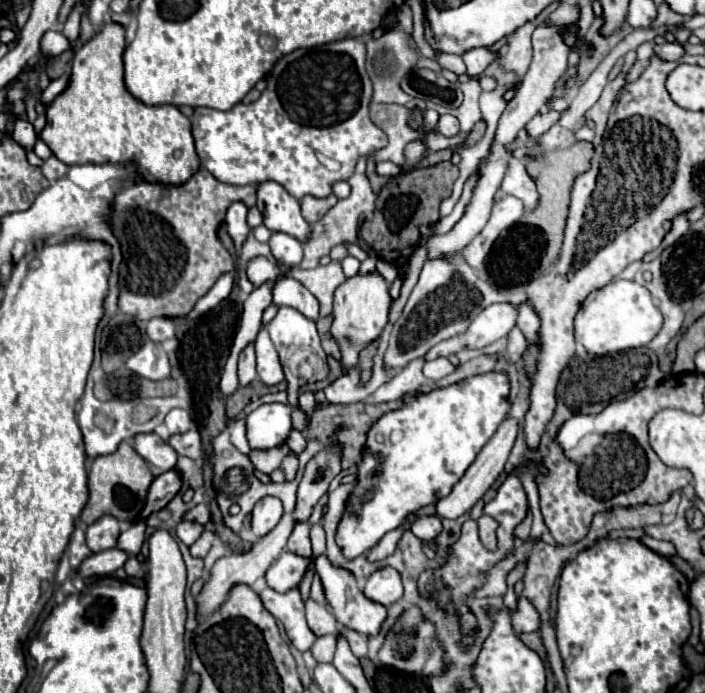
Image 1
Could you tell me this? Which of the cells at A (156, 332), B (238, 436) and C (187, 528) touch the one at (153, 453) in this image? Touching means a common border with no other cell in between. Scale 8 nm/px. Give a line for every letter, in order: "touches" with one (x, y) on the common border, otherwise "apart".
A: apart
B: apart
C: apart

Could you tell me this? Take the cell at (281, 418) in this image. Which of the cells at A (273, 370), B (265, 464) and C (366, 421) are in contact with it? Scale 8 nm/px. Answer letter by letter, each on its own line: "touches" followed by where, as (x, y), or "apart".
A: apart
B: touches (268, 448)
C: touches (291, 417)

